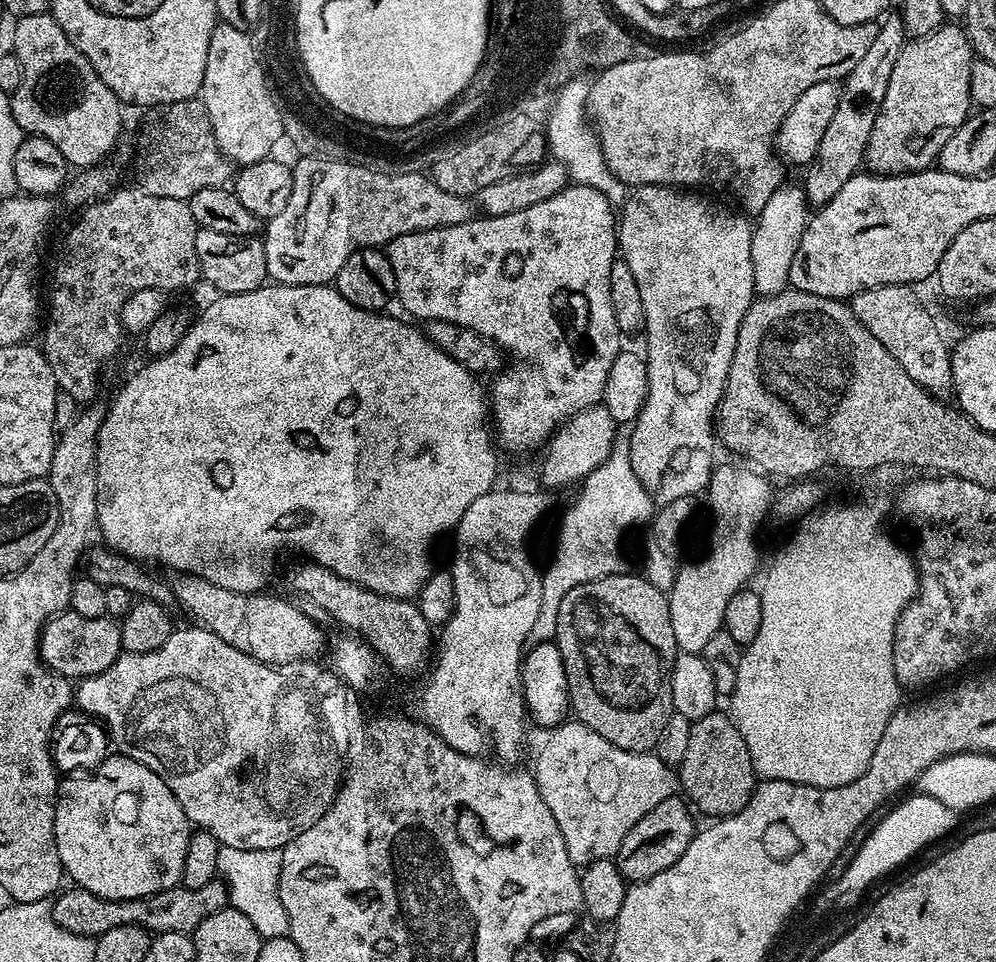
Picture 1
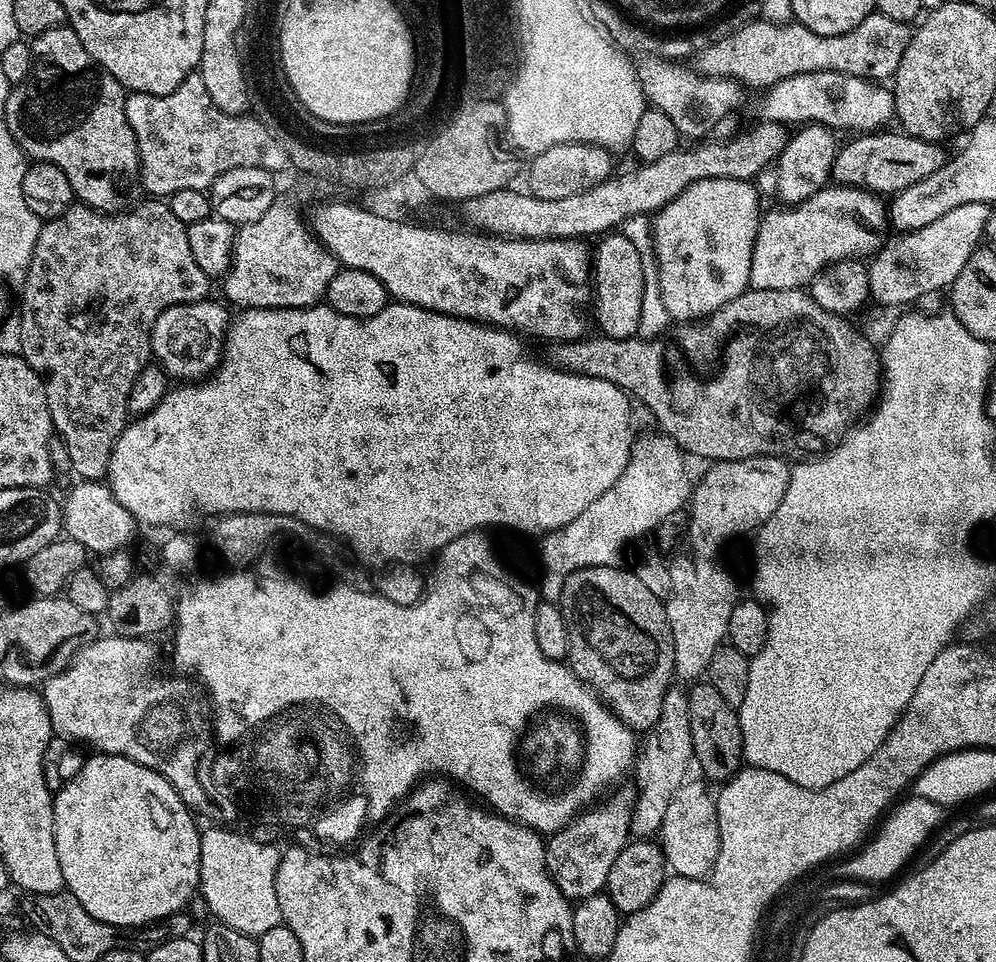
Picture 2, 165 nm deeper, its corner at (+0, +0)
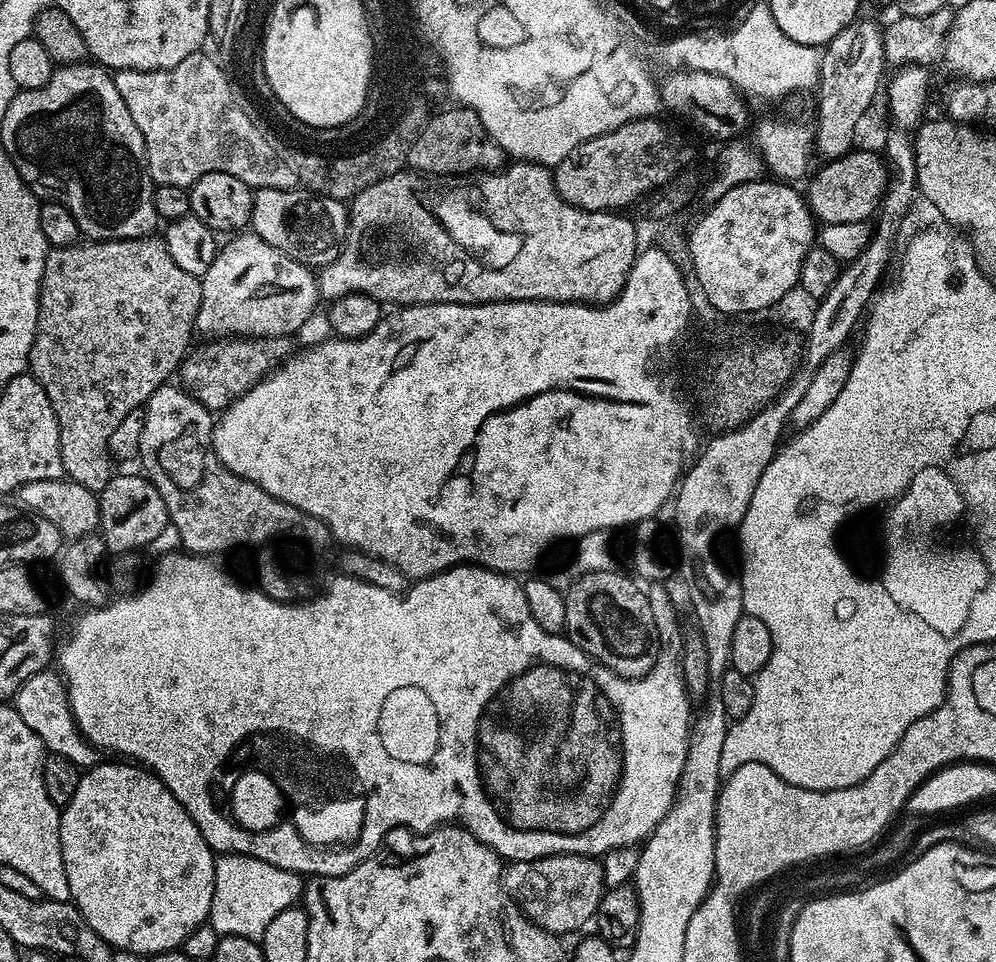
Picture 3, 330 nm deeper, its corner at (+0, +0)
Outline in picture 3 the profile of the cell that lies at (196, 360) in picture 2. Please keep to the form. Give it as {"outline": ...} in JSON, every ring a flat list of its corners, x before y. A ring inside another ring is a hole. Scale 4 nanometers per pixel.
{"outline":[[261,336,259,338,220,338,215,342,205,343,208,344,205,348,197,347,195,351,184,357,184,363,178,369,179,383,195,400,202,402,202,406,206,406,209,412,219,414,293,355,298,348,294,341,292,336]]}

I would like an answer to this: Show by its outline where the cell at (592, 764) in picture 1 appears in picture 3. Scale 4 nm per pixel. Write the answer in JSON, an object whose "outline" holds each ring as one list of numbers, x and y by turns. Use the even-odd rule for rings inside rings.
{"outline":[[543,856,537,860,513,860,503,869,504,888,520,911,540,928,553,934,576,932,591,921,606,891,600,860,594,856]]}

